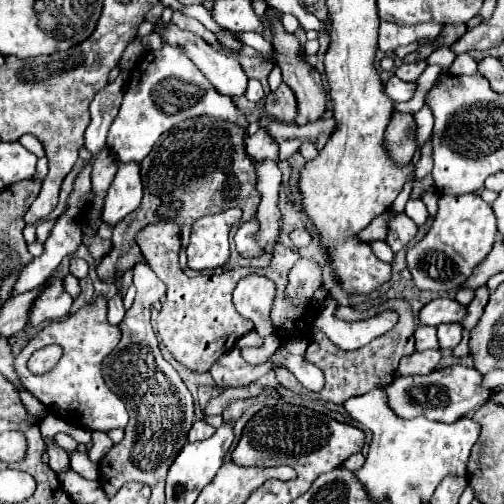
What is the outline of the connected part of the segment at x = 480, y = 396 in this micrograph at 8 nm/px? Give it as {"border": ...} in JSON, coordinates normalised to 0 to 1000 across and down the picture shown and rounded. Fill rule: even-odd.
{"border":[[[891,726],[891,730],[859,734],[855,742],[843,742],[843,746],[788,746],[760,774],[768,782],[772,810],[792,829],[847,825],[851,833],[903,837],[907,829],[931,821],[935,813],[942,813],[958,798],[966,798],[970,774],[950,770],[950,758],[954,758],[954,738],[946,738],[942,730]]]}

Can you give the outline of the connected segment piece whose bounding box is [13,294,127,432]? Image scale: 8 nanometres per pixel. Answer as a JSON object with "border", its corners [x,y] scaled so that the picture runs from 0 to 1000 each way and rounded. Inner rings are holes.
{"border":[[[192,583],[188,595],[157,611],[149,623],[141,623],[133,635],[109,635],[93,643],[85,655],[69,663],[54,679],[54,687],[42,694],[38,706],[30,706],[30,738],[42,754],[42,762],[69,782],[101,821],[129,833],[133,841],[169,849],[177,857],[216,857],[224,849],[248,849],[252,845],[252,813],[244,798],[208,766],[200,746],[200,718],[208,706],[220,702],[220,694],[236,683],[240,655],[236,647],[224,647],[212,635],[212,587]],[[113,683],[125,690],[125,706],[113,718],[113,726],[81,746],[65,746],[54,734],[54,714],[69,694],[81,694],[85,687]]]}

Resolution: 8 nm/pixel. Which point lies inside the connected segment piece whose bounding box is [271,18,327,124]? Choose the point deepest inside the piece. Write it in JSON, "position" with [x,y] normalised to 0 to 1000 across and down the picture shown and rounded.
{"position":[603,159]}

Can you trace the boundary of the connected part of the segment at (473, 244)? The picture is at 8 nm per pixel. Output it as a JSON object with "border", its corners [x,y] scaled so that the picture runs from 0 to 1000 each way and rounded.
{"border":[[[950,385],[875,389],[871,421],[859,437],[847,468],[808,496],[808,524],[819,544],[819,560],[831,575],[907,575],[927,548],[935,548],[942,524],[950,524],[978,492],[986,460],[986,437],[974,409]]]}

